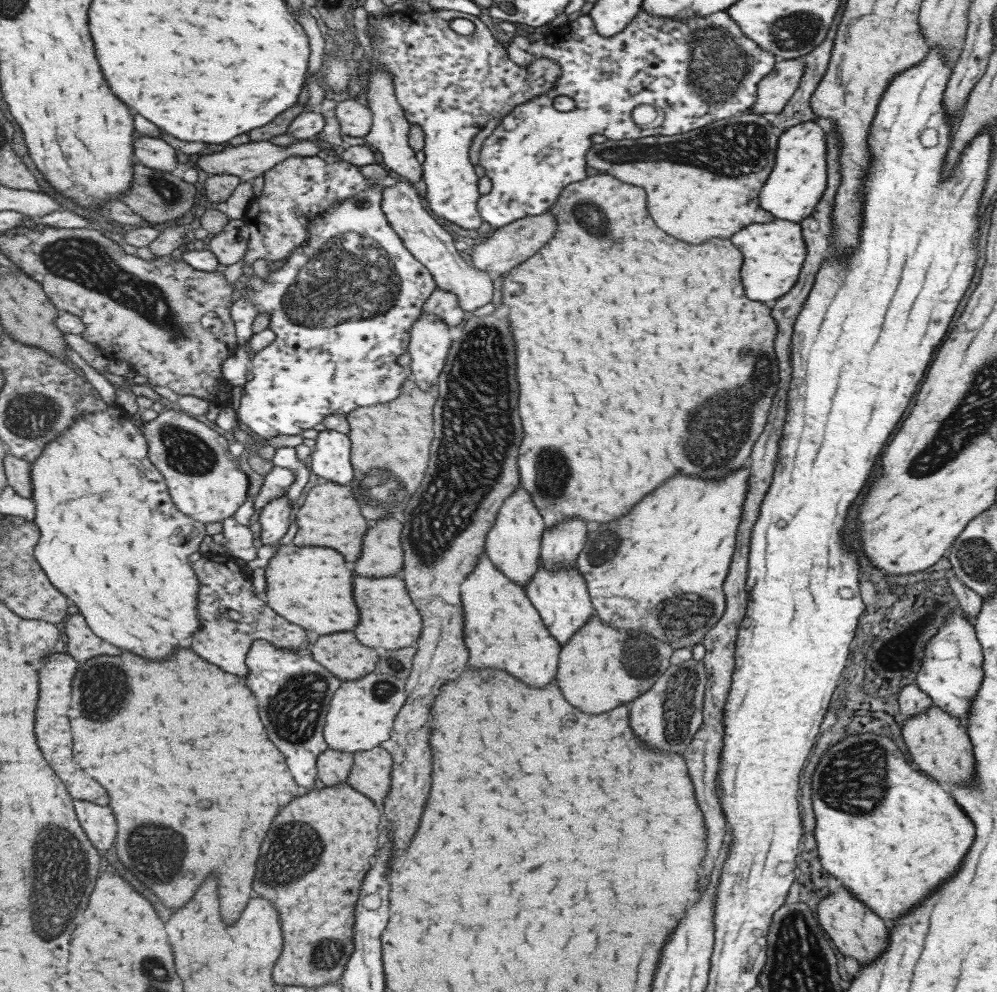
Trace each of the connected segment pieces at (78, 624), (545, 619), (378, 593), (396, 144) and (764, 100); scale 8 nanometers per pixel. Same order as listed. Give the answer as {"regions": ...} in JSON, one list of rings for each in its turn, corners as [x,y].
{"regions":[[[[80,612],[72,614],[66,621],[64,631],[68,637],[67,652],[79,662],[85,662],[101,654],[119,656],[123,654],[121,648],[107,644],[93,632],[90,624]]],[[[539,558],[534,575],[531,575],[523,589],[529,602],[539,613],[542,623],[547,626],[549,634],[557,640],[561,647],[579,628],[583,628],[583,623],[586,623],[593,615],[584,578],[576,567],[565,567],[564,569],[550,571],[541,564]]],[[[355,576],[355,598],[359,610],[363,612],[363,624],[355,630],[359,640],[371,648],[387,648],[387,650],[401,650],[418,644],[421,630],[424,628],[424,618],[419,614],[410,592],[407,592],[405,580],[393,578],[363,578]]],[[[376,64],[373,69],[370,69],[370,72],[372,77],[367,88],[367,98],[369,98],[369,107],[374,112],[374,123],[371,132],[363,138],[343,135],[344,147],[348,149],[350,146],[370,144],[381,153],[382,162],[387,169],[398,173],[411,183],[424,180],[424,166],[417,160],[416,151],[409,144],[412,124],[406,119],[405,111],[396,97],[394,76],[384,64]]],[[[799,59],[777,60],[773,70],[756,84],[756,101],[747,113],[777,114],[795,92],[803,71],[804,62]]]]}

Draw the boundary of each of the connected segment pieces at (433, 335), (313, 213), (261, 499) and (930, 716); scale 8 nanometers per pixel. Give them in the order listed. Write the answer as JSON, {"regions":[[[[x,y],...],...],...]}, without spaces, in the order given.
{"regions":[[[[423,313],[411,331],[410,356],[414,382],[429,392],[438,384],[446,368],[447,353],[451,346],[449,327],[436,314]]],[[[324,154],[317,156],[291,156],[282,163],[277,164],[264,174],[264,188],[258,198],[255,198],[248,206],[243,219],[249,228],[249,246],[247,254],[242,260],[242,276],[249,280],[254,278],[253,262],[263,258],[268,264],[279,265],[289,259],[293,252],[302,247],[310,239],[311,224],[319,220],[335,203],[351,199],[363,191],[371,190],[374,185],[367,182],[367,176],[362,172],[359,165],[339,159],[328,159]]],[[[274,466],[266,475],[262,488],[253,502],[255,509],[262,510],[265,505],[274,498],[287,495],[292,484],[295,482],[296,474],[289,468]]],[[[931,703],[926,711],[908,716],[903,723],[902,739],[908,748],[914,768],[937,782],[951,785],[972,785],[974,783],[974,756],[966,733],[966,725],[959,719]]]]}

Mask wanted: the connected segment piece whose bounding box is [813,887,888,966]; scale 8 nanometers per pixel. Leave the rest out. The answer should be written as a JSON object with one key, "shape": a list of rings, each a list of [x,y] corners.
{"shape":[[[838,887],[824,896],[823,900],[813,908],[820,927],[827,933],[831,944],[846,957],[856,960],[856,963],[866,965],[870,963],[886,946],[888,928],[883,920],[875,916],[865,904],[855,900],[855,896],[846,888]]]}

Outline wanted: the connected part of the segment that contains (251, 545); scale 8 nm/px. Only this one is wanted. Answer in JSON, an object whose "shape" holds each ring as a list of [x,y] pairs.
{"shape":[[[231,516],[223,520],[223,532],[225,547],[229,554],[245,562],[256,558],[257,538],[251,533],[248,526],[238,524]]]}

